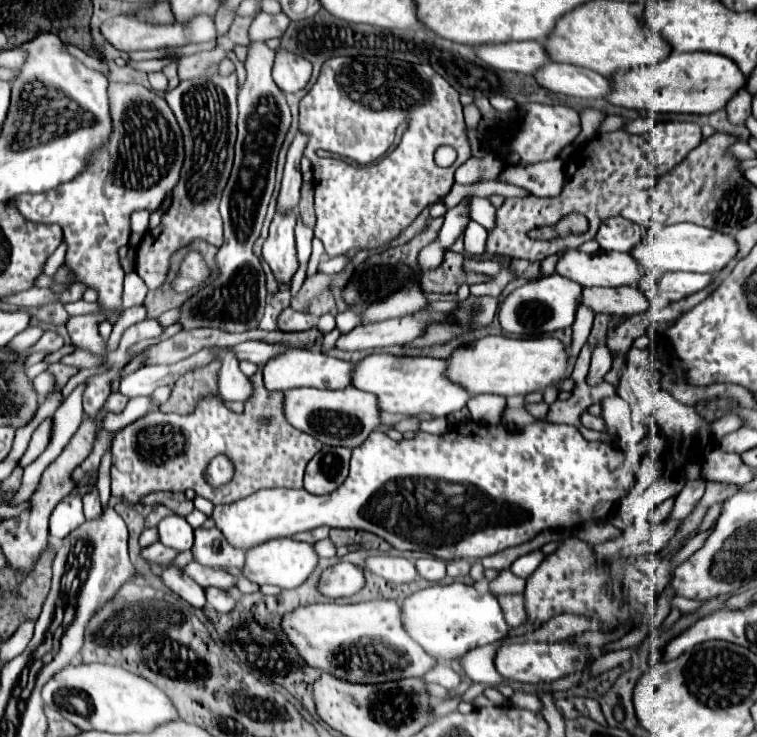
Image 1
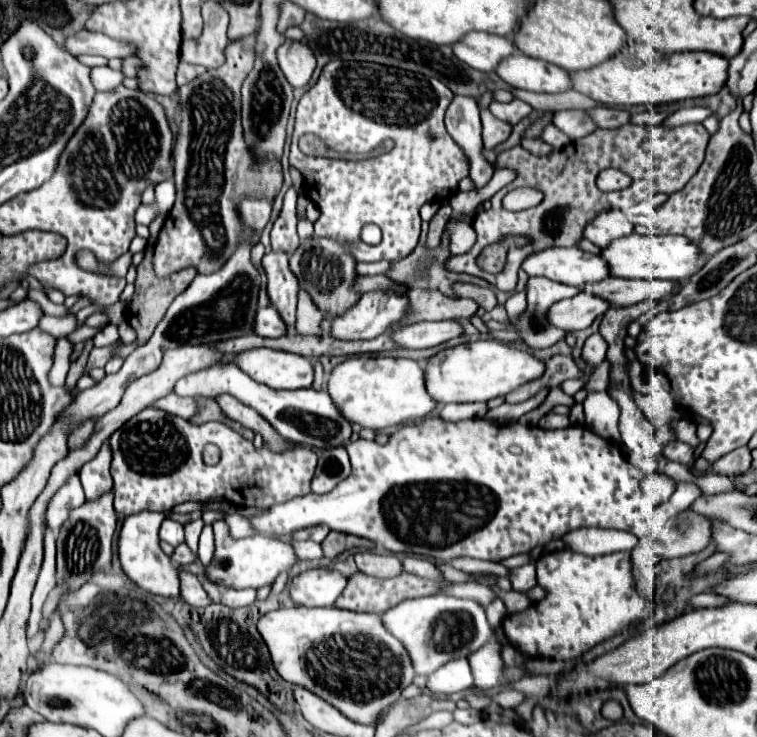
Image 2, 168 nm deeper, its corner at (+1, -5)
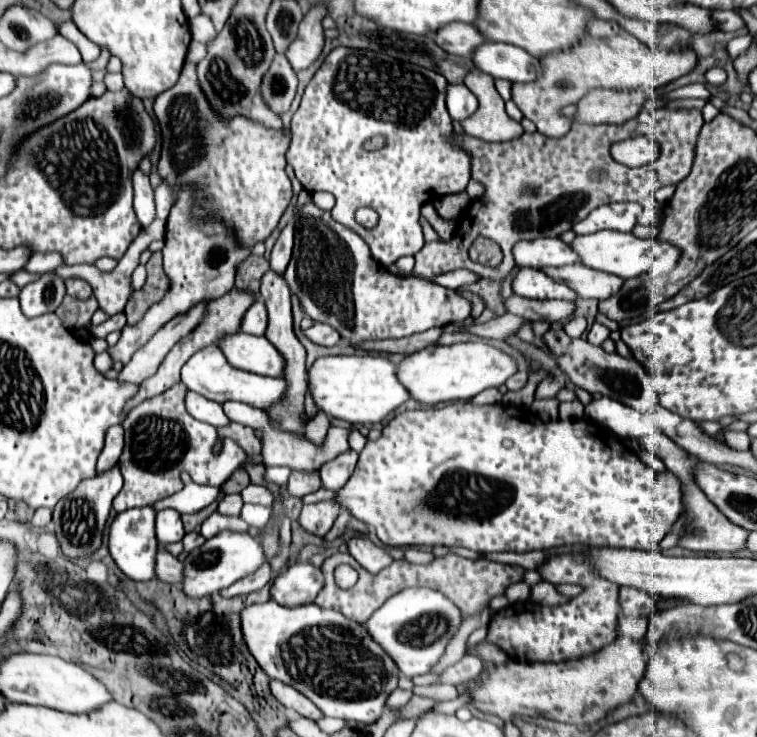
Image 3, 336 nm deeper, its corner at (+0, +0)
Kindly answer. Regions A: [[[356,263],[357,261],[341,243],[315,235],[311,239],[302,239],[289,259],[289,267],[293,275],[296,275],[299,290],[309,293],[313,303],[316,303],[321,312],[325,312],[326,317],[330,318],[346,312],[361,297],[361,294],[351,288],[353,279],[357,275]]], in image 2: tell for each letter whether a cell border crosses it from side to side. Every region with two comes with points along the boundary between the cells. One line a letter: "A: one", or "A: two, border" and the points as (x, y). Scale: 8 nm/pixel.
A: one

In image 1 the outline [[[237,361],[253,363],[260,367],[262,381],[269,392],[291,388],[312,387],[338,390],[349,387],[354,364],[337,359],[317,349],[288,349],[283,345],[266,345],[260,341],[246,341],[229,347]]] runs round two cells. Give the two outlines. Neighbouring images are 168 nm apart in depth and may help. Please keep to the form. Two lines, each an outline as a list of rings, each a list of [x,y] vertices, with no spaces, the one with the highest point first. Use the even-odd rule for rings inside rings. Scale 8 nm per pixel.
[[[246,341],[229,347],[230,351],[237,357],[237,361],[253,363],[257,367],[262,367],[266,360],[270,360],[274,355],[288,350],[283,345],[266,345],[260,341]]]
[[[288,349],[276,354],[260,367],[262,381],[269,392],[284,391],[291,388],[312,387],[338,390],[349,387],[354,364],[337,359],[317,349]]]

